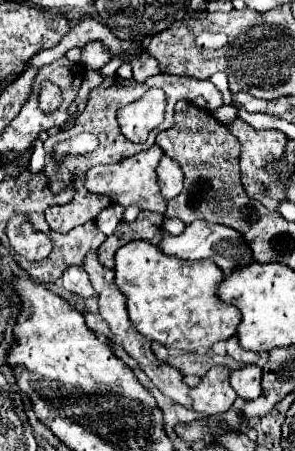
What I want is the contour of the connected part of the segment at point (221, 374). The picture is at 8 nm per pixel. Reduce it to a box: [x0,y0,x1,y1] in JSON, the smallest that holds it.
[190,367,236,415]

